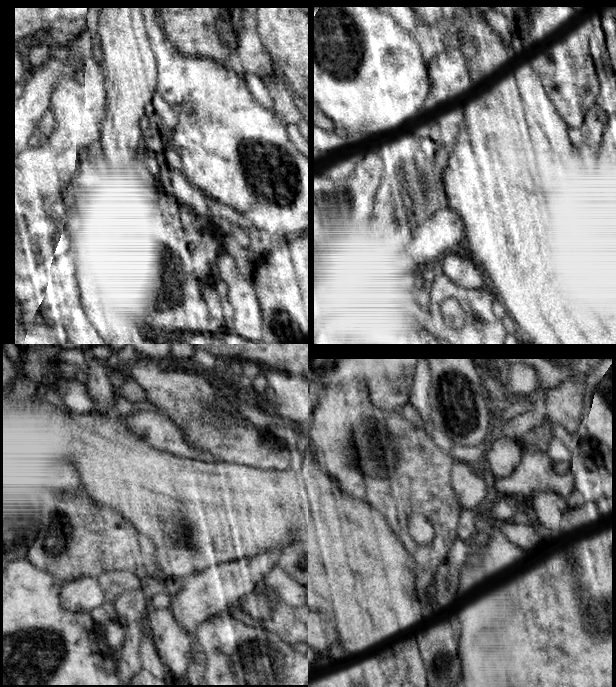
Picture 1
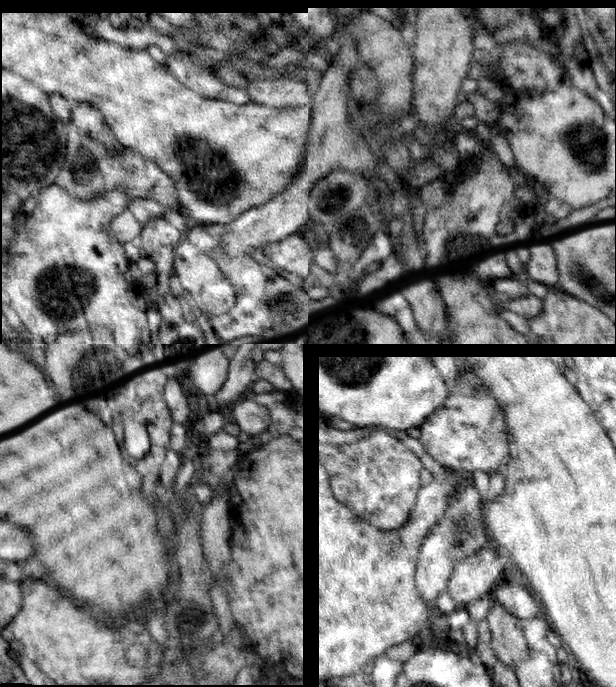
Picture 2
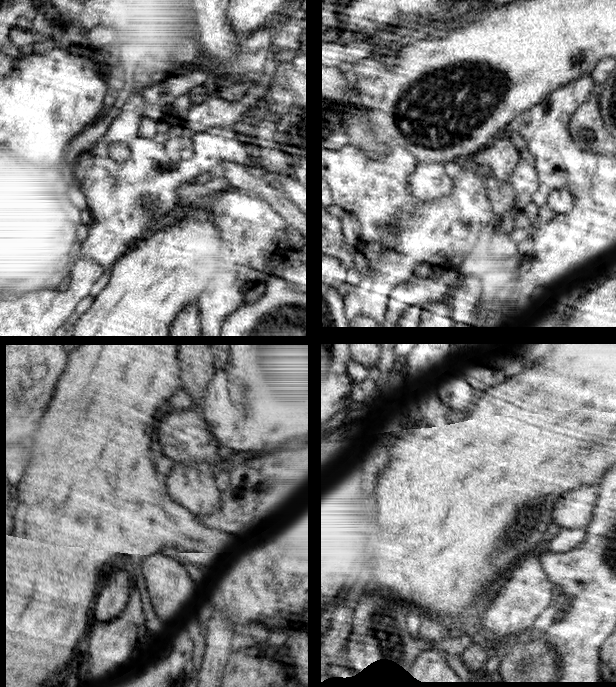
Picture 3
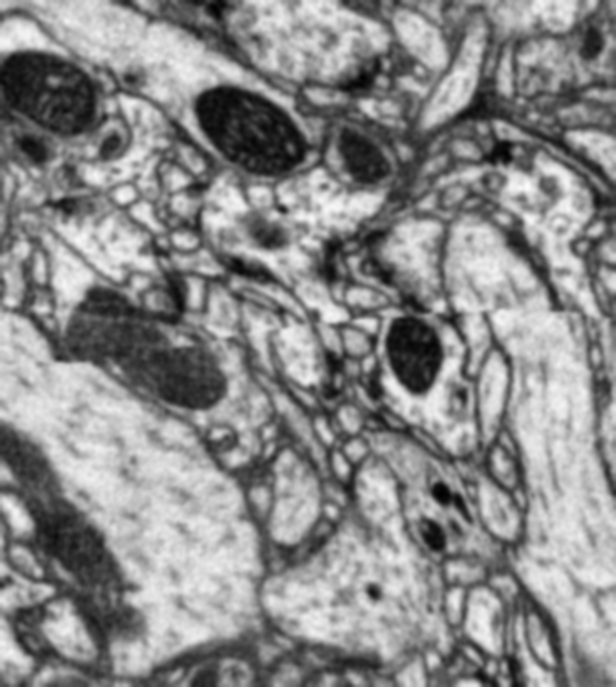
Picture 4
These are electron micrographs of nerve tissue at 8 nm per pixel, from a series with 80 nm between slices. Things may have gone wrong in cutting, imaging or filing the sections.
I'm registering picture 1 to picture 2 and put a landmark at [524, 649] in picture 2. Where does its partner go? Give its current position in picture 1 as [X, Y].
[471, 320]

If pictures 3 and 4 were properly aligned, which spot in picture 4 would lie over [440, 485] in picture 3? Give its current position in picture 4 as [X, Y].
[178, 521]

